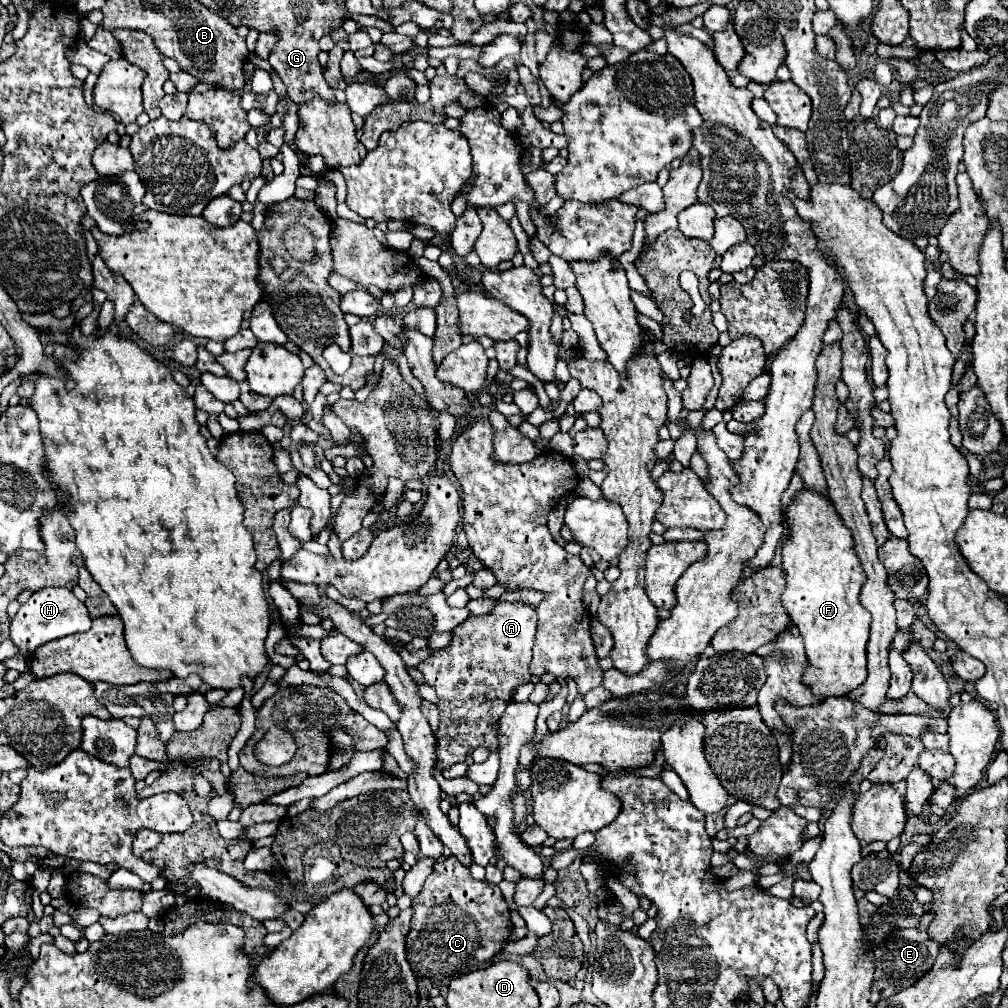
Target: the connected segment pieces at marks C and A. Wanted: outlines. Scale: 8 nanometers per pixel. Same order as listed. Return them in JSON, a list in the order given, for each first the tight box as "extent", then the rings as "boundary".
[{"extent":[406,856,514,988],"boundary":[[[440,856],[436,860],[434,872],[426,878],[422,892],[412,902],[412,910],[414,916],[406,936],[408,962],[416,978],[428,978],[438,988],[444,988],[450,980],[472,972],[476,964],[498,954],[508,944],[514,928],[500,888],[486,880],[475,880],[454,856]]]},{"extent":[418,600,538,770],"boundary":[[[518,600],[518,602],[500,602],[500,604],[496,604],[496,608],[494,608],[488,616],[482,616],[482,618],[478,618],[478,616],[468,616],[468,618],[464,620],[464,624],[458,626],[458,628],[454,630],[454,640],[452,640],[446,648],[436,650],[428,660],[424,660],[422,664],[418,664],[418,670],[424,674],[426,684],[432,686],[432,688],[436,690],[436,694],[438,694],[438,704],[436,704],[436,706],[438,706],[438,710],[440,710],[440,726],[438,726],[438,734],[436,734],[436,738],[438,738],[438,768],[440,768],[440,770],[448,768],[450,764],[464,762],[464,756],[466,756],[466,754],[472,754],[476,746],[488,746],[490,750],[496,748],[496,728],[498,728],[498,718],[502,716],[502,712],[504,712],[506,706],[510,704],[514,688],[516,688],[518,684],[522,684],[522,682],[530,682],[528,662],[530,662],[530,652],[532,652],[534,634],[536,634],[536,620],[538,620],[538,618],[536,618],[536,612],[534,612],[534,606],[532,606],[532,604],[522,602],[522,600]]]}]

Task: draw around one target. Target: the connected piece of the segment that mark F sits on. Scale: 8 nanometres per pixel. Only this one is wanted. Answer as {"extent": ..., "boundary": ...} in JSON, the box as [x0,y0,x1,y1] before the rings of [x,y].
{"extent":[782,488,870,696],"boundary":[[[802,488],[794,494],[788,510],[786,510],[790,534],[782,546],[782,568],[786,572],[786,590],[782,594],[782,604],[792,618],[792,624],[798,626],[810,666],[804,672],[804,684],[812,688],[816,696],[846,696],[862,680],[866,680],[866,642],[870,628],[870,612],[860,604],[860,588],[866,580],[862,572],[860,560],[854,552],[854,540],[850,528],[846,528],[842,516],[834,508],[834,502],[828,500],[826,494],[810,488]]]}

